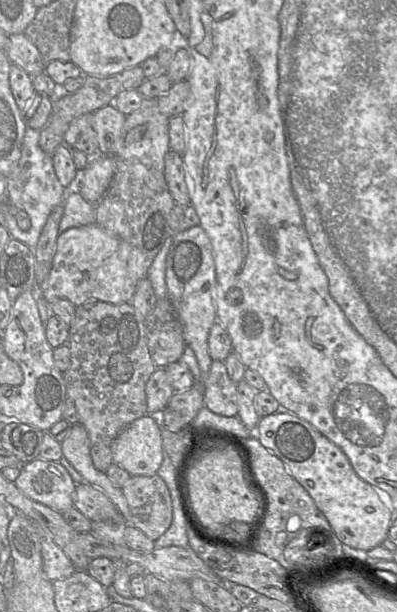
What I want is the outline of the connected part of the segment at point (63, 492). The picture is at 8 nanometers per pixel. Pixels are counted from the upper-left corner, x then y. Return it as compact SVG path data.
M35 459L21 466L16 487L28 498L62 513L74 507L76 483L58 461Z

